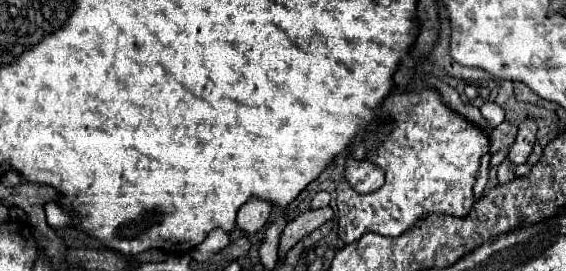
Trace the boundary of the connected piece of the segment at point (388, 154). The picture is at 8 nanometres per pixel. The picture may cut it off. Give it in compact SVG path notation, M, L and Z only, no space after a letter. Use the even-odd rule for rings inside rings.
M421 89L419 93L401 93L401 95L391 95L391 97L387 97L387 101L385 101L385 105L383 105L383 111L385 111L385 115L391 115L391 121L393 121L393 131L391 131L391 135L385 137L385 139L379 143L379 147L377 147L375 151L367 151L367 145L361 143L361 145L357 147L355 155L353 155L353 157L359 159L359 161L361 161L361 159L367 159L367 161L379 165L379 167L385 171L387 177L385 177L383 187L379 187L377 191L373 191L373 193L369 193L369 195L361 195L361 193L353 191L345 179L341 179L341 183L339 183L339 187L337 187L337 219L339 219L339 237L341 237L345 243L355 243L355 241L359 241L359 239L363 237L363 233L371 233L371 231L373 231L373 233L379 233L379 235L387 235L387 237L397 237L397 235L405 233L407 229L415 227L417 221L423 219L423 217L429 215L429 213L447 213L447 215L461 217L461 215L469 213L471 207L473 207L473 203L475 203L475 197L473 197L473 185L475 185L475 183L471 183L471 181L475 181L475 177L477 177L477 173L479 173L481 157L489 151L489 137L487 137L487 133L481 131L477 125L469 123L463 115L455 113L453 109L449 109L449 107L441 101L441 95L439 95L435 89Z

